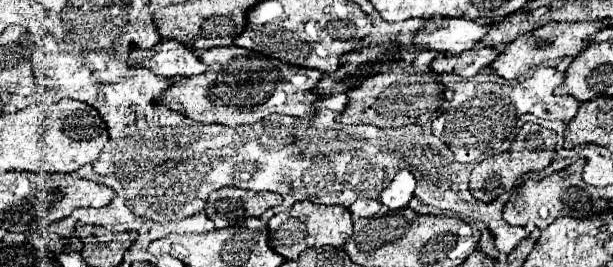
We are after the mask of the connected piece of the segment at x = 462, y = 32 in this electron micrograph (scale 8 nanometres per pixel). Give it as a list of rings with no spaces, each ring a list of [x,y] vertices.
[[[434,18],[434,22],[426,24],[416,38],[416,46],[428,46],[438,52],[464,52],[472,50],[484,34],[488,34],[488,26],[492,22],[476,22],[466,18]]]

